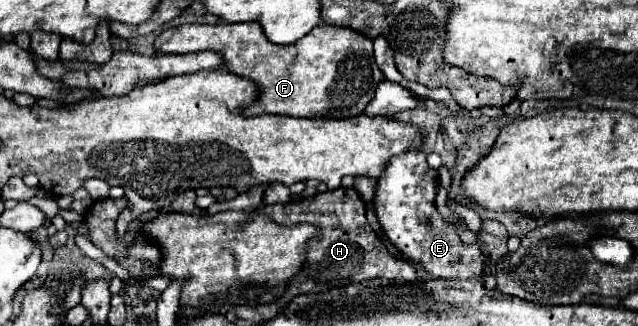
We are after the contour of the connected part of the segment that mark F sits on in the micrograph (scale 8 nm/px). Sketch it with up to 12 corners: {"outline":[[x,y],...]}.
{"outline":[[183,24],[155,50],[213,50],[261,88],[249,116],[351,118],[385,80],[373,40],[319,24]]}

